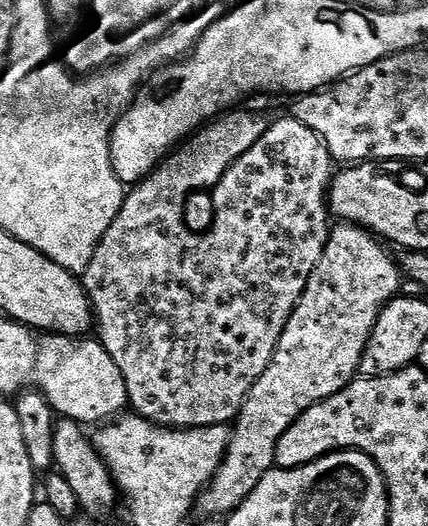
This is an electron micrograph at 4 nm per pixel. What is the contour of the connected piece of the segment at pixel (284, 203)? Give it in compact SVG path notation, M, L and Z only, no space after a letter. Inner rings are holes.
M243 108L228 111L204 125L191 138L176 147L147 177L126 191L121 212L117 212L117 220L113 220L113 224L97 244L93 260L89 260L89 268L81 275L83 289L87 291L87 298L91 301L93 326L96 331L99 329L98 341L103 343L105 352L113 356L113 364L121 368L130 409L142 418L148 418L150 422L158 422L160 426L221 426L230 423L238 415L253 384L263 375L265 368L269 368L277 344L285 332L285 324L294 312L295 305L301 300L305 284L309 284L309 276L313 268L317 268L333 229L333 218L329 213L333 159L323 139L317 132L313 132L313 128L298 122L293 116L287 116L269 127L269 122L263 115L239 109ZM211 189L215 219L206 234L199 234L199 246L195 246L195 236L189 236L190 229L185 224L184 204L188 196L196 190Z

